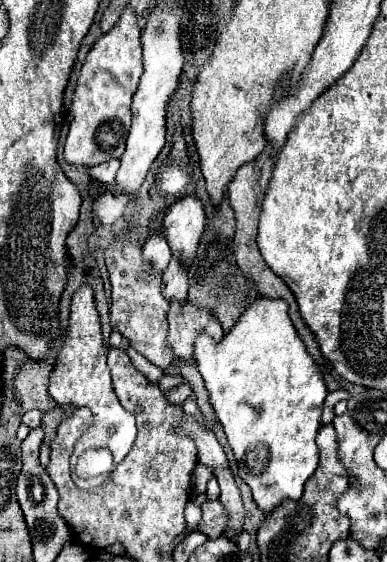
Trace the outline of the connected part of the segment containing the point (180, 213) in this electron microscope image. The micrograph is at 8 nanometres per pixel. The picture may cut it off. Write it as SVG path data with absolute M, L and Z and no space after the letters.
M194 194L180 198L168 208L162 232L172 248L172 254L180 256L184 264L192 262L200 236L204 232L204 224L206 224L204 202Z

